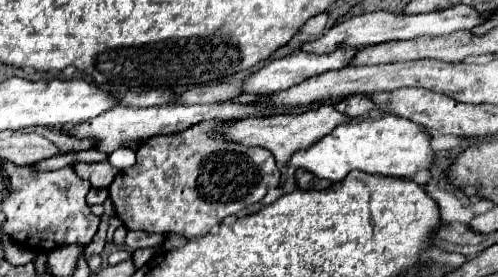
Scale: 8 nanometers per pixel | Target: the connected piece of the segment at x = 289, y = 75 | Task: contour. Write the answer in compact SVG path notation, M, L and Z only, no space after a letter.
M338 48L338 50L330 52L330 54L308 54L308 52L298 50L298 52L294 52L294 54L286 56L286 58L272 60L272 62L270 62L268 66L264 66L260 72L252 74L250 78L246 78L244 84L242 84L242 88L244 88L246 94L260 94L260 92L278 92L278 90L288 90L290 86L296 86L296 84L300 84L300 82L312 78L312 76L324 74L324 72L328 72L328 70L340 70L340 68L348 66L348 64L352 62L354 54L356 54L354 48L352 48L352 50L350 50L350 48L344 48L344 50Z

